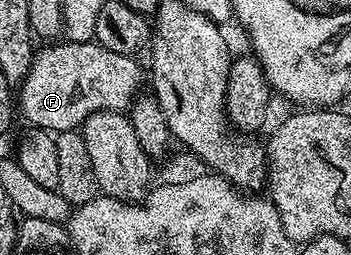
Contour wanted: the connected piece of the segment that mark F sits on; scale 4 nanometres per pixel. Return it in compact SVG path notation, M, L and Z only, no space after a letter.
M63 41L61 45L55 45L59 43L53 43L51 47L47 47L43 50L41 48L34 54L33 65L29 69L28 75L21 82L20 87L17 91L17 109L18 112L29 121L27 122L30 126L39 129L46 129L52 133L65 132L71 129L77 129L82 126L82 123L91 114L97 113L115 113L118 111L125 111L130 108L133 104L133 98L138 96L139 90L137 89L141 85L141 69L137 66L138 58L136 56L124 57L119 55L115 51L107 51L107 47L103 47L96 41Z

